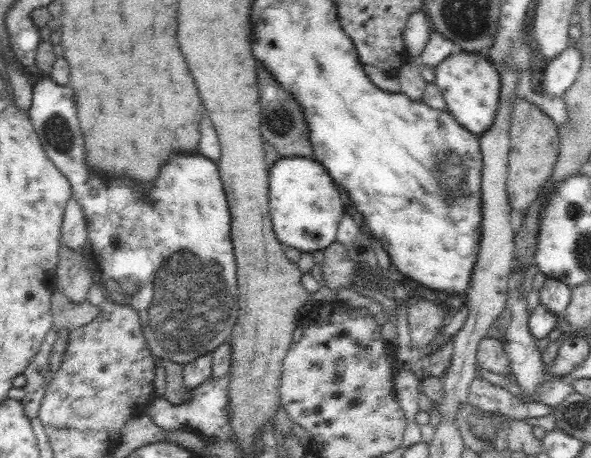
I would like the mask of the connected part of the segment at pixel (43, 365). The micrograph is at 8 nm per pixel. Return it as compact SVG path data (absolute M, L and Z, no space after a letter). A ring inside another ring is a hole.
M52 326L52 329L49 330L41 343L39 353L23 372L26 376L25 386L23 387L26 394L20 401L23 403L25 414L30 420L38 416L38 410L42 404L46 391L45 374L50 369L51 352L54 348L57 335L58 329Z

